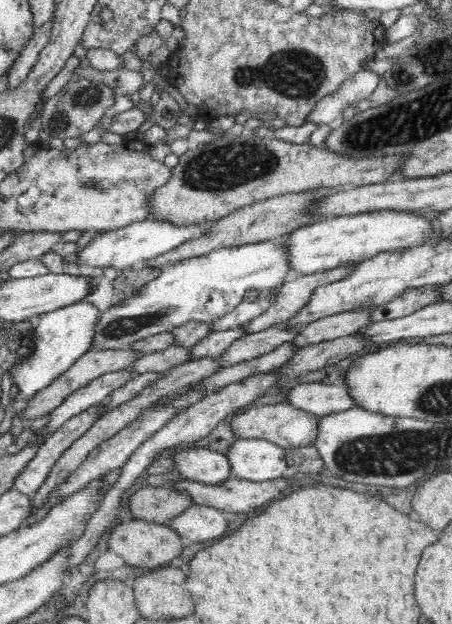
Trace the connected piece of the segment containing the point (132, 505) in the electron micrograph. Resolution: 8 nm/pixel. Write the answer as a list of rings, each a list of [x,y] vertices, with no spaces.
[[[150,485],[135,491],[127,503],[134,518],[157,524],[167,524],[193,504],[186,493],[181,493],[172,486]]]

